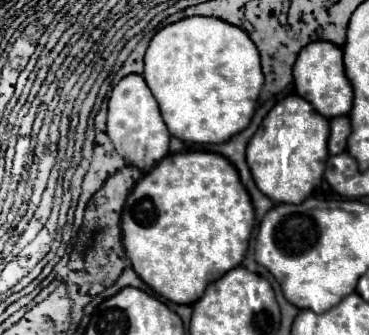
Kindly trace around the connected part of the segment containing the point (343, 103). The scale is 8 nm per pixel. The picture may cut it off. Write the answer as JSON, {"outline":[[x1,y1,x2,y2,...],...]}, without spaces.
{"outline":[[319,40,319,42,307,44,299,52,299,58,293,68,293,78,295,78,295,92,301,98,307,98,307,102,311,102,315,106,315,110,319,110,319,114,323,114,325,118,335,118,335,116,347,114,351,110,353,86,345,74,343,50,339,46,335,46,333,42]]}

